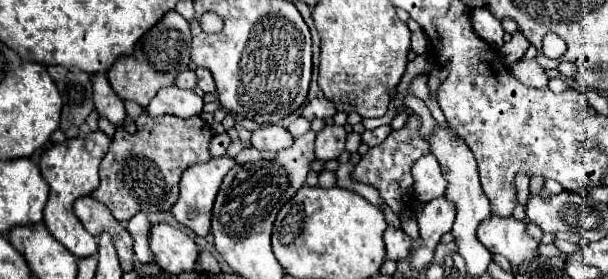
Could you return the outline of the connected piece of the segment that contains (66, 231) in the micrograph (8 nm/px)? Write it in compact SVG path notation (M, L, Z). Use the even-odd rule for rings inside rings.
M97 130L85 138L73 138L67 144L57 144L57 146L47 148L39 160L41 174L51 188L47 204L45 204L45 212L43 212L43 224L53 234L53 238L61 242L77 258L95 256L97 238L91 236L83 228L79 218L73 214L73 202L81 196L89 196L99 186L99 164L103 156L107 154L109 144L111 144L111 138L103 134L101 130Z

